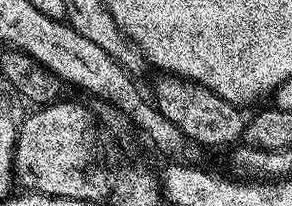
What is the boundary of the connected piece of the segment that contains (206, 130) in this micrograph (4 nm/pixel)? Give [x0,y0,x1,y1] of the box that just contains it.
[153,76,244,146]

